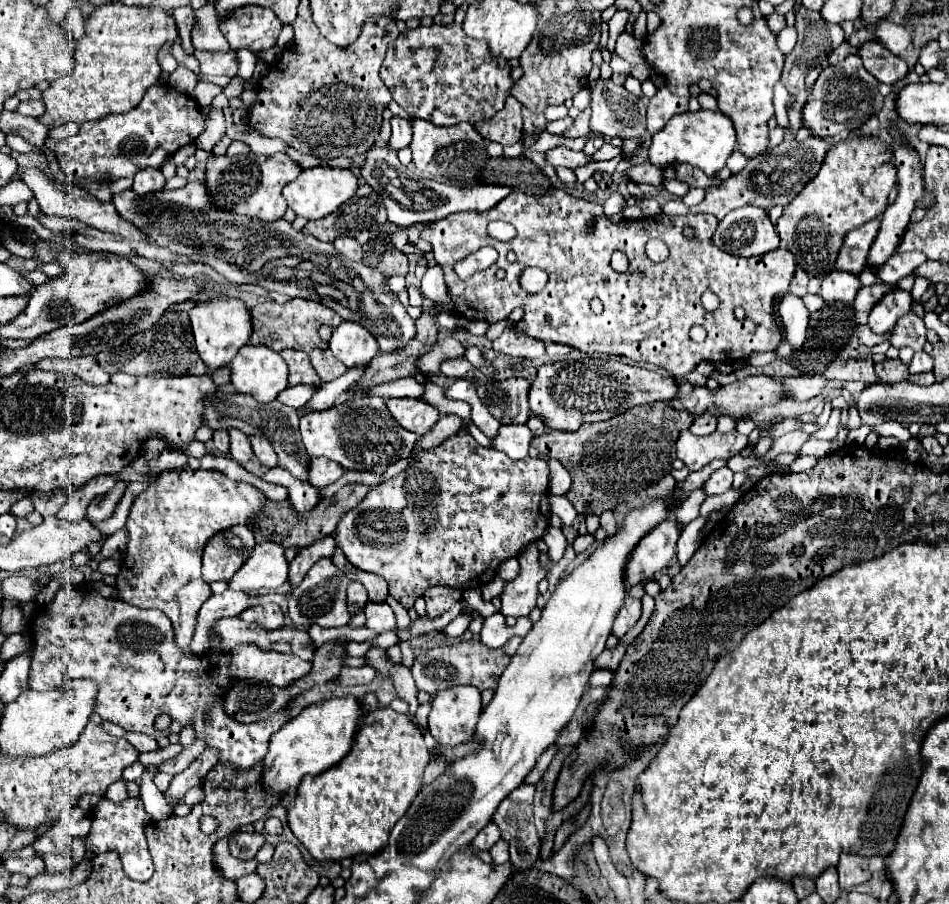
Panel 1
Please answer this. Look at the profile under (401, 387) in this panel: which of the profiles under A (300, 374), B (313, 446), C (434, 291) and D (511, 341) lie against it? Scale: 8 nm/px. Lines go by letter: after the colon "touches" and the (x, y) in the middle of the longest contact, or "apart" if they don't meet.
A: apart
B: touches (376, 395)
C: apart
D: apart

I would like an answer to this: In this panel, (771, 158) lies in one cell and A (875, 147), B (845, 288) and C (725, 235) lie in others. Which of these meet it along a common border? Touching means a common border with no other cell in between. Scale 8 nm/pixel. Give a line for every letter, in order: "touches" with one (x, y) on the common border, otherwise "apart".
A: touches (813, 177)
B: apart
C: touches (744, 206)

